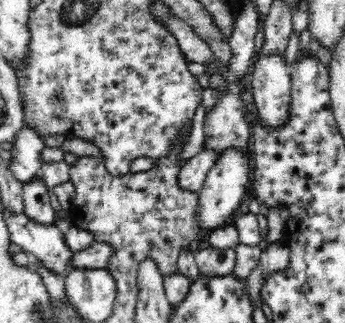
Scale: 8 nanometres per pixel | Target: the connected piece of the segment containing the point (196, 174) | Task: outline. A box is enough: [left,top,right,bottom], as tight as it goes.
[177,148,219,193]

